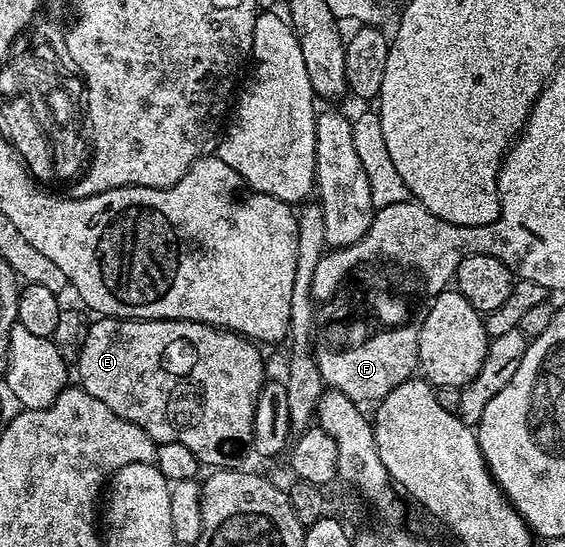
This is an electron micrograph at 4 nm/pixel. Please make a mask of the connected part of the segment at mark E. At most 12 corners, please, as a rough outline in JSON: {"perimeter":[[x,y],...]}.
{"perimeter":[[101,317],[75,377],[158,443],[229,467],[265,361],[198,321]]}

